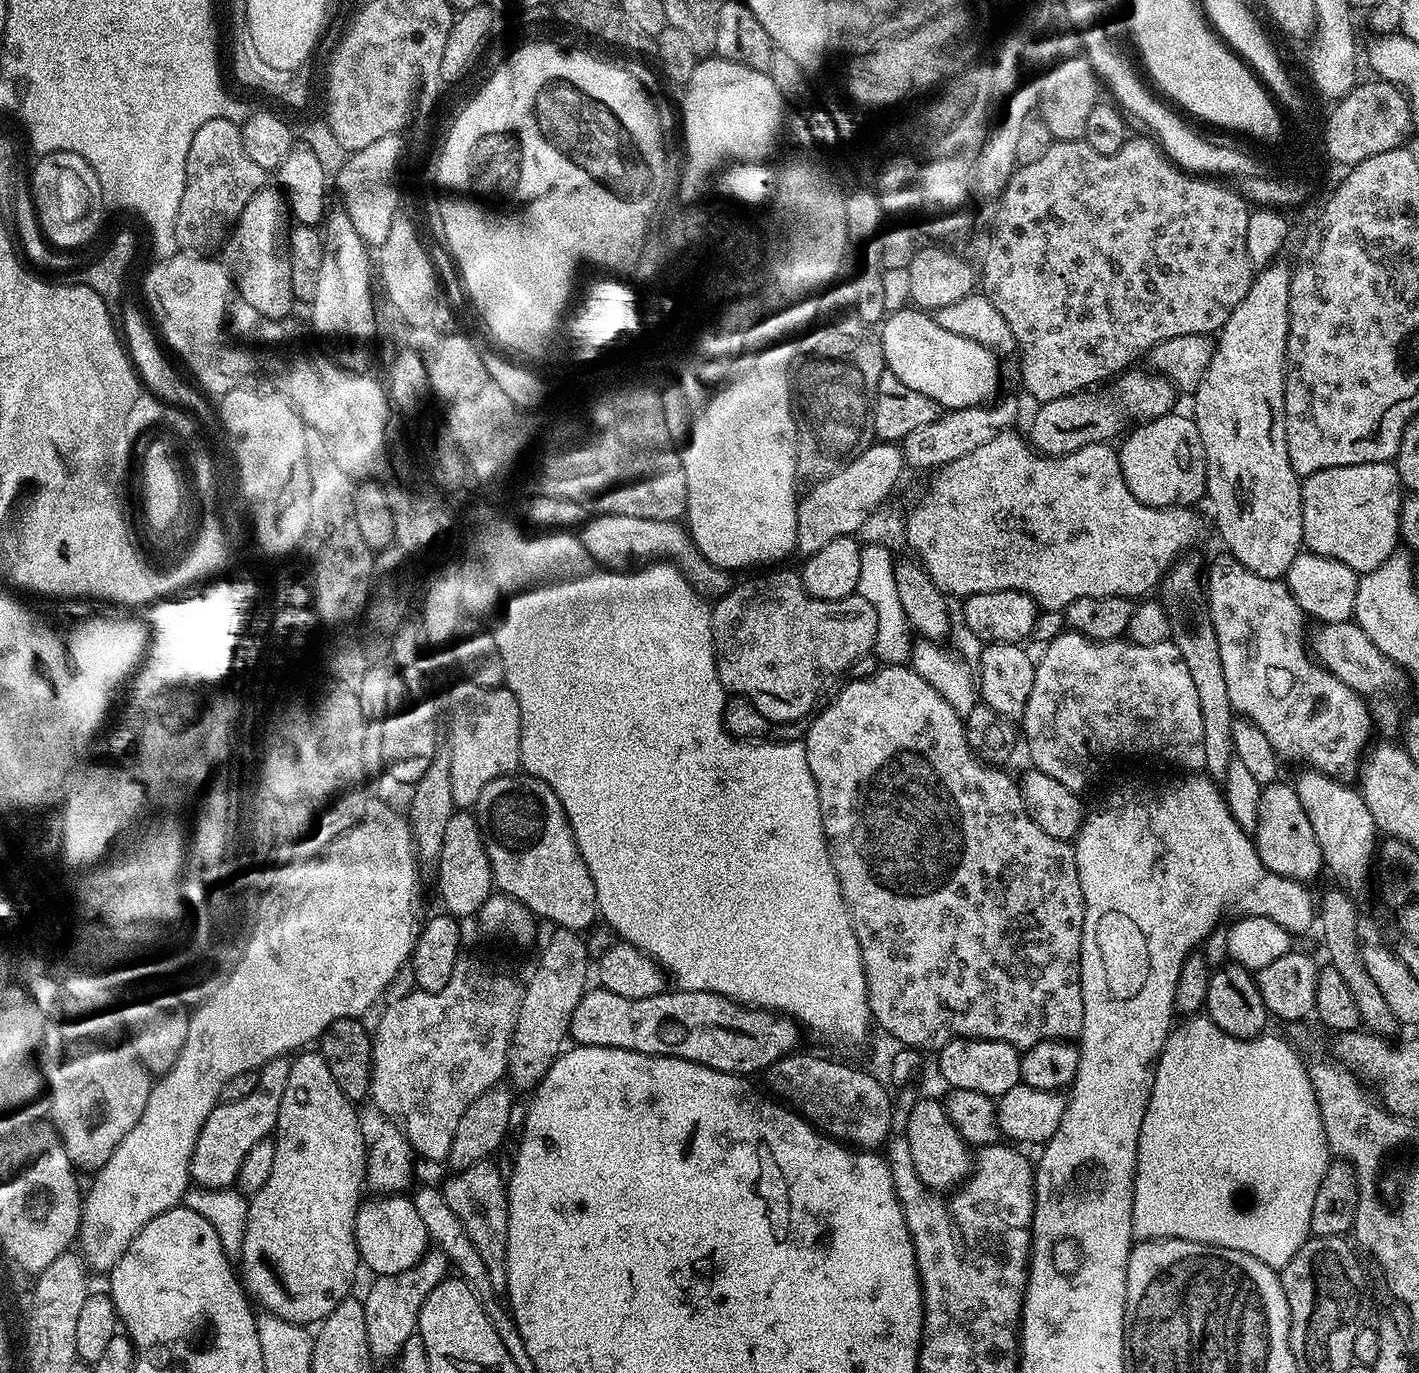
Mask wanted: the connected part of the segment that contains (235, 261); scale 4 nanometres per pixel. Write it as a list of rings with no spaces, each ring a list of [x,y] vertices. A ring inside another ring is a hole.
[[[271,187],[259,188],[254,198],[246,202],[242,214],[226,237],[222,248],[222,263],[232,276],[238,294],[242,294],[242,298],[246,298],[246,302],[250,302],[258,314],[271,320],[282,320],[290,317],[293,299],[287,242],[290,220],[286,215],[283,195]]]

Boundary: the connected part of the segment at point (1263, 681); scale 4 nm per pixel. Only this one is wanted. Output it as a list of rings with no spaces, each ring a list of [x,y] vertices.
[[[1223,555],[1213,562],[1208,576],[1206,572],[1206,599],[1214,634],[1218,638],[1218,654],[1222,656],[1222,674],[1226,677],[1233,713],[1258,726],[1281,761],[1293,760],[1296,764],[1304,764],[1300,766],[1305,769],[1351,781],[1369,747],[1368,739],[1374,736],[1365,697],[1314,662],[1306,647],[1304,611],[1296,605],[1287,583],[1283,579],[1262,578],[1242,566],[1242,562],[1232,555]]]

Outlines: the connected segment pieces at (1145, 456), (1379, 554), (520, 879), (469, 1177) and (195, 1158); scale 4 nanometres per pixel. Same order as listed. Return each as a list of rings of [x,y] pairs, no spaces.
[[[1176,415],[1159,416],[1157,420],[1150,420],[1133,427],[1123,437],[1124,445],[1119,445],[1118,448],[1122,478],[1126,478],[1126,486],[1130,490],[1130,494],[1134,494],[1134,498],[1138,498],[1138,502],[1151,508],[1196,506],[1196,503],[1200,499],[1203,501],[1206,496],[1208,463],[1206,462],[1206,450],[1202,446],[1202,434],[1191,415]]]
[[[1395,463],[1355,464],[1354,466],[1334,466],[1318,470],[1313,476],[1303,481],[1300,497],[1302,498],[1302,530],[1304,548],[1309,552],[1341,560],[1357,574],[1378,570],[1390,557],[1397,555],[1396,544],[1400,538],[1400,505],[1402,503],[1402,485],[1396,472]]]
[[[513,774],[505,779],[496,780],[486,790],[482,790],[478,801],[478,819],[480,822],[480,833],[484,836],[484,849],[490,858],[490,866],[492,867],[493,885],[503,895],[512,896],[518,903],[528,907],[528,911],[541,921],[549,920],[552,926],[556,928],[569,928],[571,932],[583,933],[585,930],[591,929],[598,920],[598,909],[596,906],[596,891],[594,890],[594,878],[590,878],[590,870],[586,870],[586,862],[582,862],[582,854],[578,850],[578,846],[574,842],[574,834],[570,822],[566,818],[566,810],[562,806],[562,802],[558,798],[558,794],[554,794],[552,789],[537,776],[527,774]]]
[[[491,1159],[479,1160],[474,1166],[465,1168],[452,1174],[445,1184],[442,1184],[442,1191],[446,1206],[458,1217],[466,1234],[470,1236],[470,1242],[474,1242],[474,1250],[478,1250],[483,1265],[486,1266],[486,1274],[490,1278],[490,1286],[497,1294],[504,1294],[508,1291],[506,1282],[506,1242],[508,1241],[508,1185],[505,1173],[500,1173],[500,1168],[492,1164]]]
[[[281,1058],[267,1069],[268,1074],[259,1081],[257,1088],[244,1100],[221,1102],[212,1111],[212,1117],[204,1124],[196,1149],[192,1155],[191,1179],[201,1188],[231,1189],[240,1179],[240,1171],[247,1155],[263,1140],[276,1131],[278,1112],[282,1106],[282,1094],[288,1085],[287,1059]]]

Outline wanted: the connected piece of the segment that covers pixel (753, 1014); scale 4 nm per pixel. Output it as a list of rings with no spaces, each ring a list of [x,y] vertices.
[[[596,986],[585,991],[578,1002],[568,1031],[577,1045],[621,1048],[646,1056],[673,1056],[748,1078],[751,1072],[763,1073],[774,1061],[795,1053],[801,1029],[795,1020],[783,1014],[735,1004],[713,992],[665,990],[645,1000],[631,1000]]]

